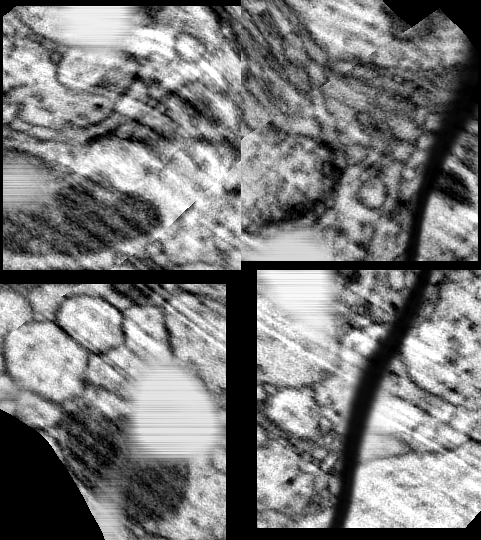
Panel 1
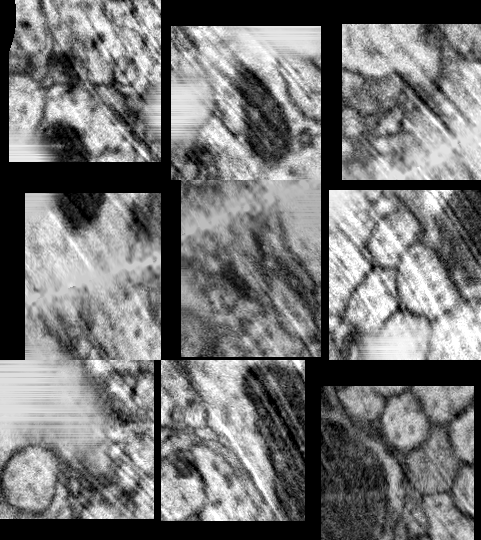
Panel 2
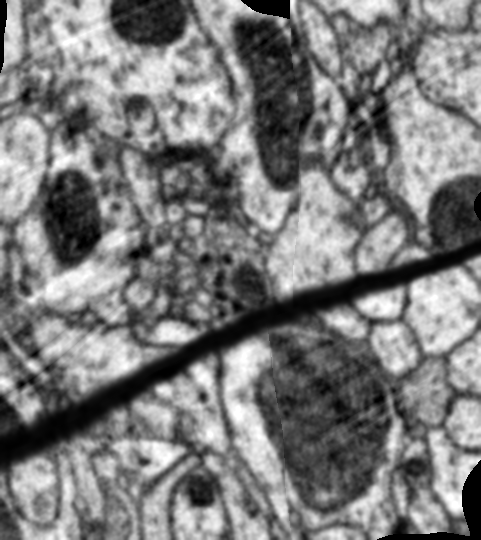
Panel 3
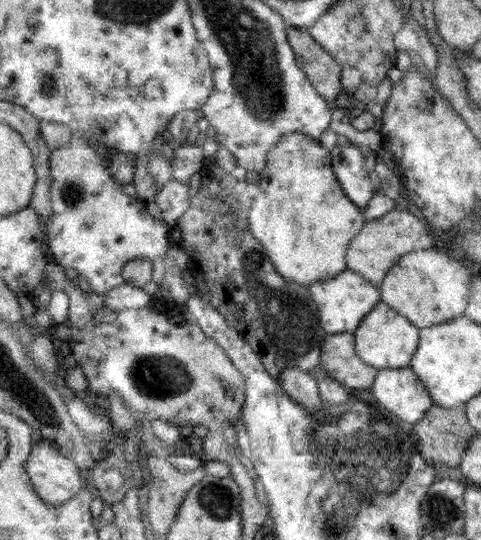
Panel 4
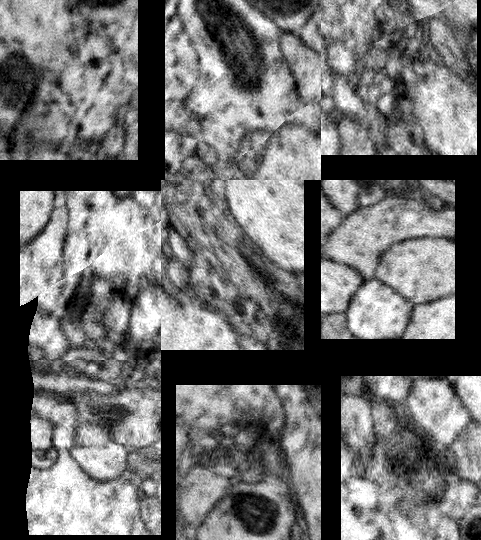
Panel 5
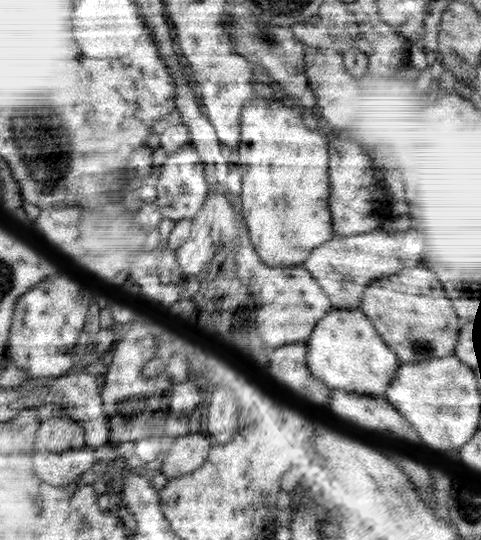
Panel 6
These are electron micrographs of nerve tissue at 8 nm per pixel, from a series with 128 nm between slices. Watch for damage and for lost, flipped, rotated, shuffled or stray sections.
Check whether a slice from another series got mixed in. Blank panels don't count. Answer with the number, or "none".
none

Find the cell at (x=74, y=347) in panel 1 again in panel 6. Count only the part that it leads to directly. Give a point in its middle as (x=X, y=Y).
(x=444, y=401)

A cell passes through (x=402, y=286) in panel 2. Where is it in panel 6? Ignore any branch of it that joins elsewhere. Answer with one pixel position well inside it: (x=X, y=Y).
(x=413, y=314)

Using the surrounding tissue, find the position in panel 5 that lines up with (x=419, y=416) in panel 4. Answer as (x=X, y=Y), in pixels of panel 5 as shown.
(x=460, y=431)

